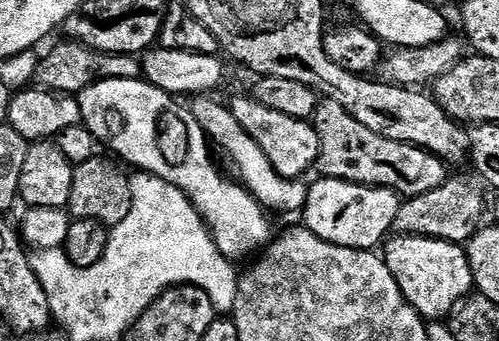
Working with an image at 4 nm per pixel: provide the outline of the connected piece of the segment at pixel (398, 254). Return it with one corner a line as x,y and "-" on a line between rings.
395,235
386,242
386,249
385,260
389,271
393,273
393,279
397,279
397,287
401,287
407,302
418,311
420,317
446,318
454,305
472,292
475,280
463,245
438,241
432,237

